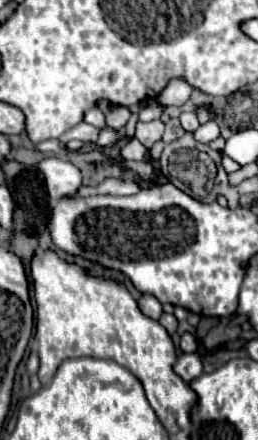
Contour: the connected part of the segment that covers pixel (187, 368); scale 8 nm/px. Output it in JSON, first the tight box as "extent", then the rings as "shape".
{"extent":[173,353,203,383],"shape":[[[183,353],[183,355],[179,355],[173,371],[175,371],[185,383],[189,383],[189,381],[193,381],[195,377],[199,377],[199,375],[203,373],[203,365],[201,365],[201,359],[199,359],[197,353]]]}

